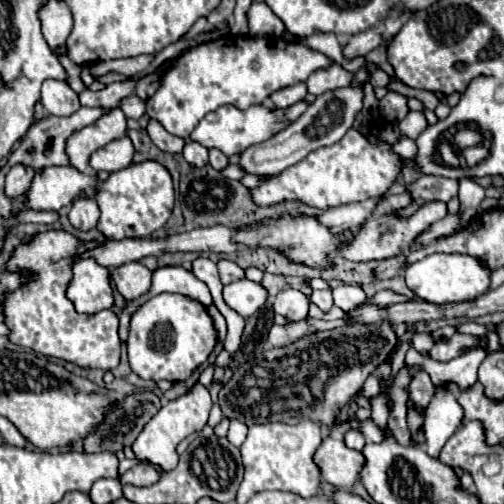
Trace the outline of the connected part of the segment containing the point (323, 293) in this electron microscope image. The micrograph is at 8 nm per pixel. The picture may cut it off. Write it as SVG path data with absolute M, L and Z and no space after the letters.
M314 290L312 296L310 296L310 300L312 300L316 306L320 306L324 312L332 308L332 292L330 292L330 290Z

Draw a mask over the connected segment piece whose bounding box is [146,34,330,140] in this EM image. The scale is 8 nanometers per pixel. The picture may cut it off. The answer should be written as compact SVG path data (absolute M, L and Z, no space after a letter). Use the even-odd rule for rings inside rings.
M220 36L210 42L202 42L190 50L186 50L178 60L172 62L172 66L164 72L164 78L160 80L158 90L154 96L146 100L146 112L152 120L158 120L170 134L188 138L190 132L196 128L196 124L212 110L232 104L240 110L262 104L268 100L268 96L280 88L294 86L298 82L306 82L306 78L320 68L328 68L330 60L316 50L310 50L298 42L284 42L282 38L252 38L252 36Z

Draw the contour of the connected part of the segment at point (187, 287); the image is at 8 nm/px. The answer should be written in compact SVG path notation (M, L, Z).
M182 266L156 268L152 272L152 288L146 296L154 296L156 292L178 292L184 296L192 296L194 300L200 300L204 306L212 304L208 286Z

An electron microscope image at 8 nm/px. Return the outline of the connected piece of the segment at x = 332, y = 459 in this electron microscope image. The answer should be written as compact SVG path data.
M324 438L318 452L316 464L320 464L322 480L334 484L336 488L352 488L360 480L360 472L366 464L362 452L350 450L344 440L338 438Z

